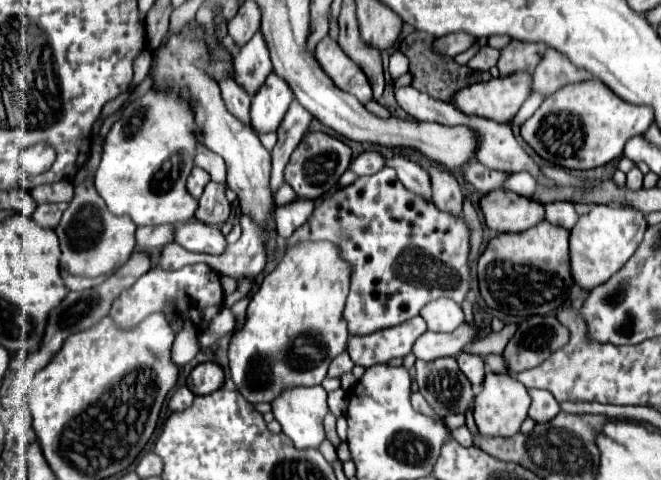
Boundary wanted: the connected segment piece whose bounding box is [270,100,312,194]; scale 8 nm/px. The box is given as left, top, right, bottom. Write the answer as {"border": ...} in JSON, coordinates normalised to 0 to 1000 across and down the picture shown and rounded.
{"border":[[[445,208],[439,217],[430,250],[424,254],[421,296],[418,296],[415,313],[411,313],[411,375],[408,375],[411,404],[430,379],[430,350],[433,350],[433,342],[439,333],[439,321],[454,300],[454,292],[463,279],[469,254],[472,254],[469,233],[463,225],[457,225],[451,217],[451,208]]]}

